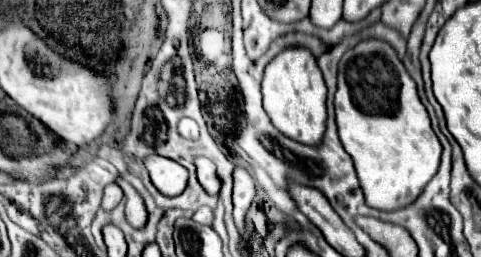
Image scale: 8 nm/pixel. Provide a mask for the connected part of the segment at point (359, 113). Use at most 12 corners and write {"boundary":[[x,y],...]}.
{"boundary":[[389,42],[343,54],[335,114],[367,204],[411,204],[443,148]]}

